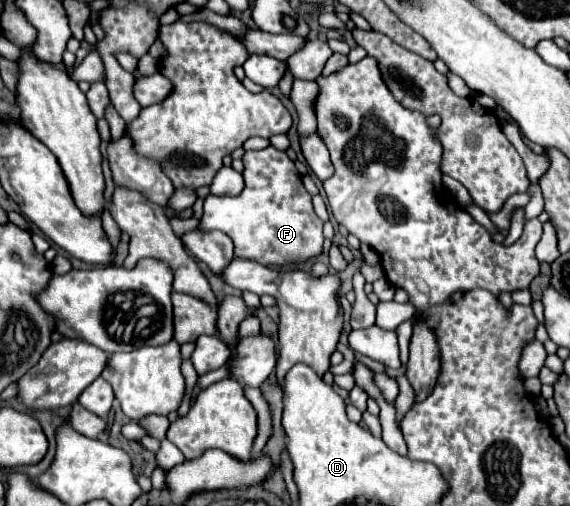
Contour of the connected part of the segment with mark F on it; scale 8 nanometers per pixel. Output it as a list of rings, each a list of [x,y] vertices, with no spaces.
[[[267,146],[263,150],[249,150],[243,156],[245,164],[245,190],[239,196],[213,196],[209,194],[205,198],[205,212],[201,218],[199,228],[201,230],[221,230],[225,232],[233,244],[235,244],[235,256],[245,260],[255,260],[263,266],[285,266],[285,264],[297,264],[305,262],[309,258],[315,258],[323,252],[323,222],[313,210],[311,194],[305,190],[301,176],[293,164],[293,160],[273,148]]]

